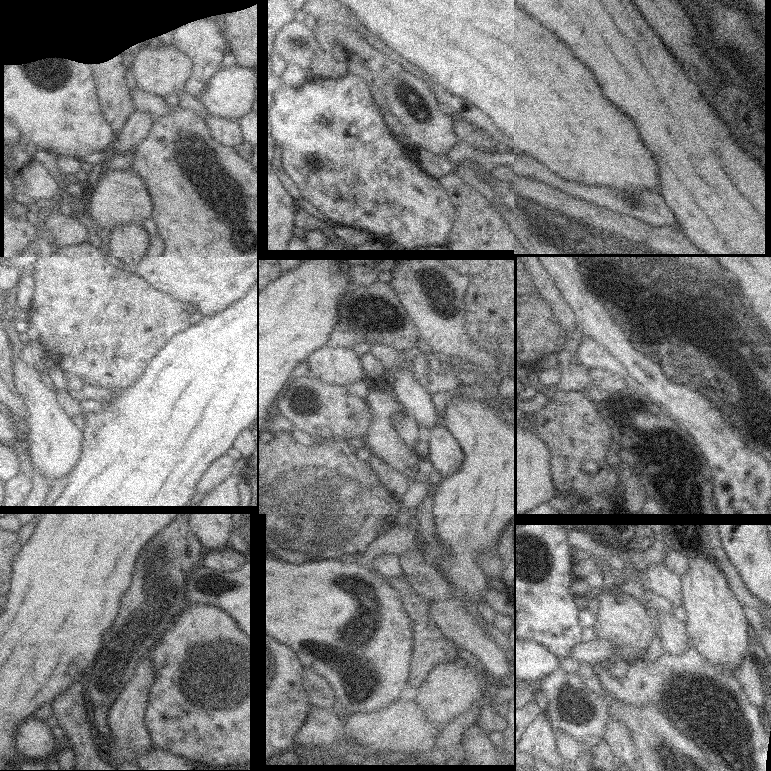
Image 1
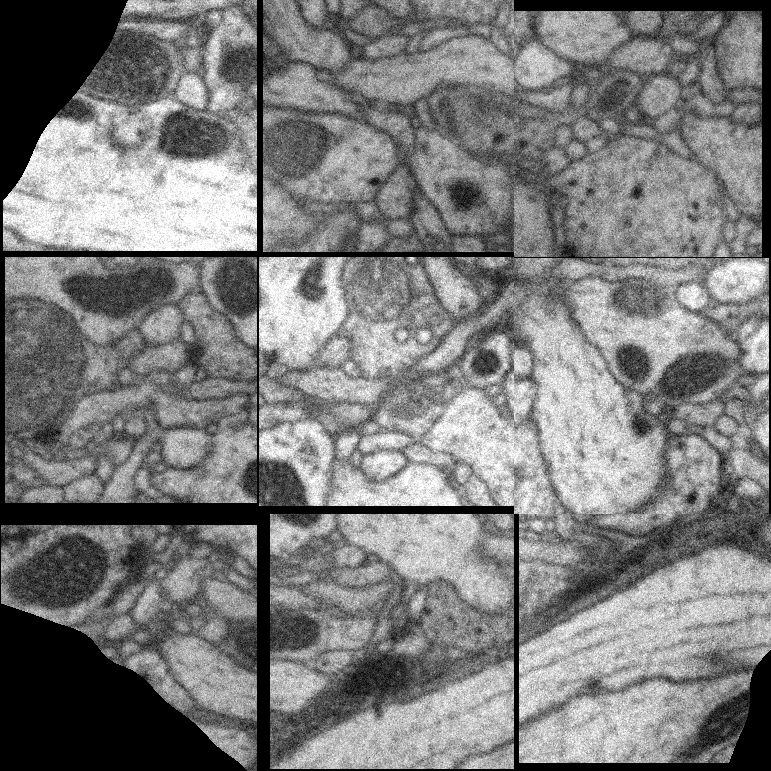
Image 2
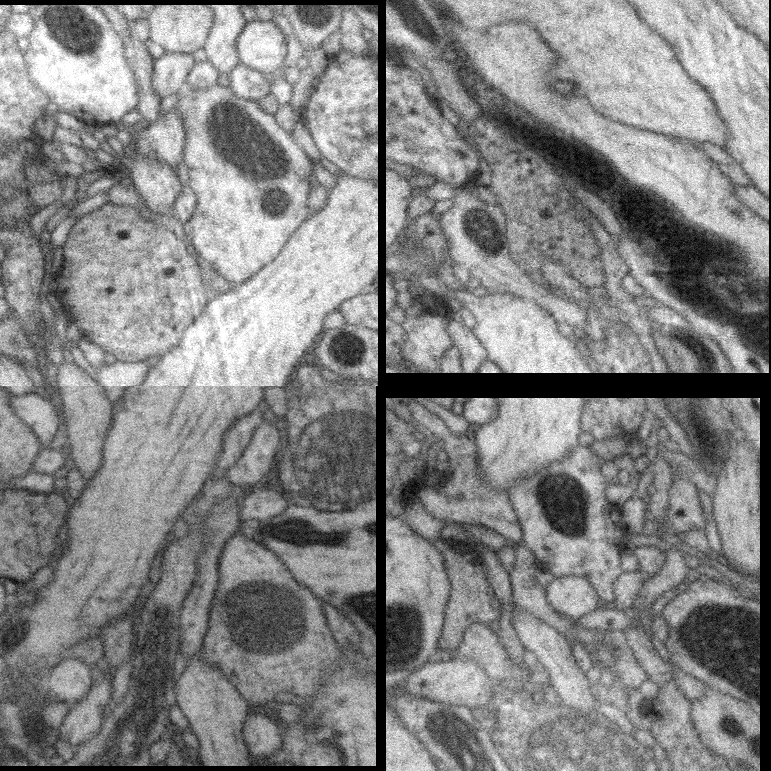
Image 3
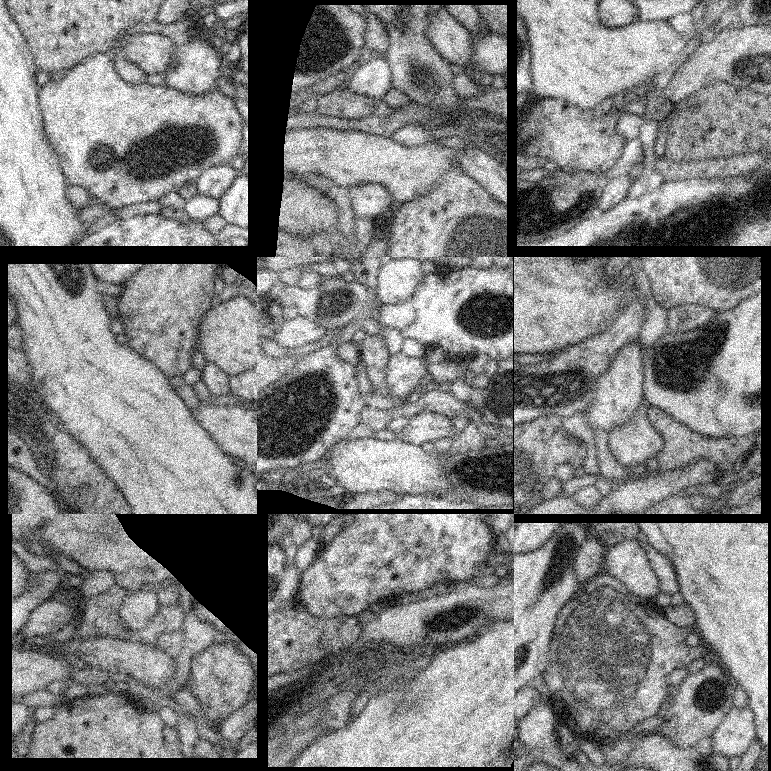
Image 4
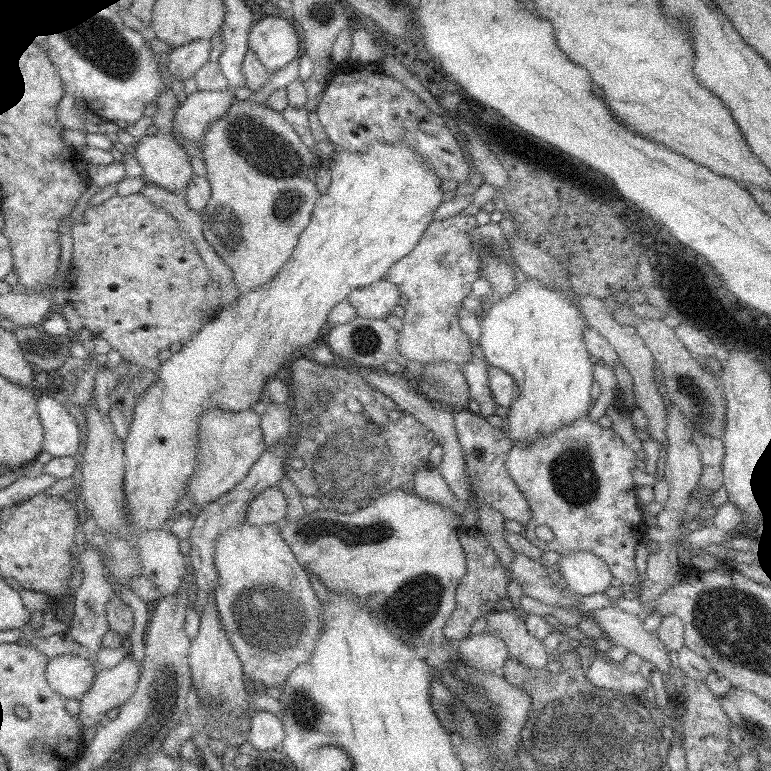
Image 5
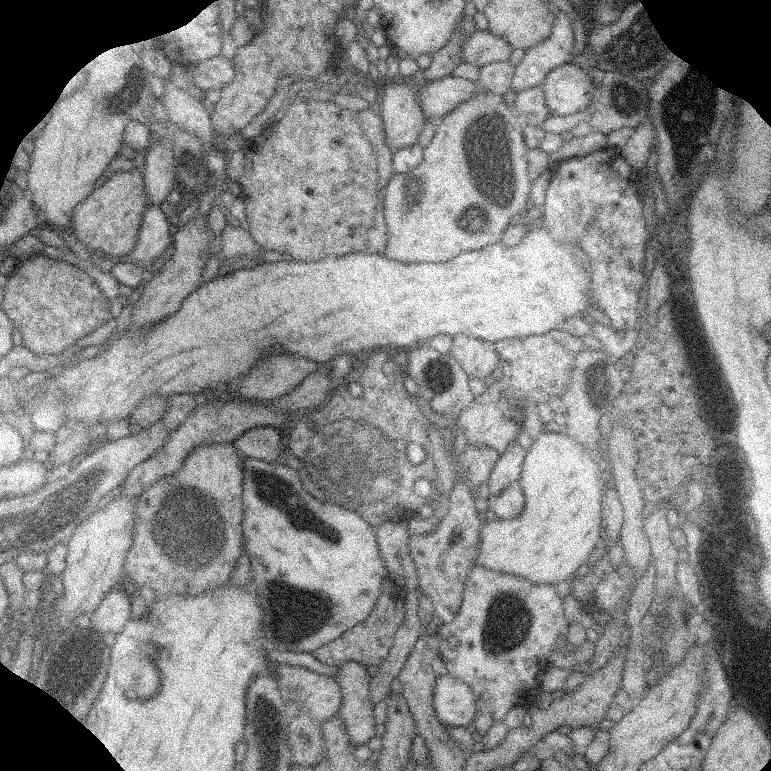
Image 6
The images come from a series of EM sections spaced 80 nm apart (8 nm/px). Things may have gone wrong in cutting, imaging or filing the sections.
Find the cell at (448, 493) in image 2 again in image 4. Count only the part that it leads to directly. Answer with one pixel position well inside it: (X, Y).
(578, 59)

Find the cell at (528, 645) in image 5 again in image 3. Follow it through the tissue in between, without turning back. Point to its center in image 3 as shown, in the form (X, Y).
(480, 644)

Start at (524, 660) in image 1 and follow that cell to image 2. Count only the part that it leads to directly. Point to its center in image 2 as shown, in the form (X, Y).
(182, 447)

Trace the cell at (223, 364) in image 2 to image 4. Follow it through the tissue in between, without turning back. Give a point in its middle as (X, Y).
(683, 445)

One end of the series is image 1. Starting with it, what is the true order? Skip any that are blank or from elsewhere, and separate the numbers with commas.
1, 4, 3, 6, 5, 2

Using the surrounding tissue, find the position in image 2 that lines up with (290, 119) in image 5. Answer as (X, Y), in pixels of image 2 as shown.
(712, 409)

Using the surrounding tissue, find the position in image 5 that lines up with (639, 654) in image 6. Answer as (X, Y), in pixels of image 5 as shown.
(695, 421)

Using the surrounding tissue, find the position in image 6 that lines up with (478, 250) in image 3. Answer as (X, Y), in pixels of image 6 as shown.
(580, 395)

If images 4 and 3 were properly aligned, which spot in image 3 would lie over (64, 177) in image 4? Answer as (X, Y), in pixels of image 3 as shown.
(306, 225)

